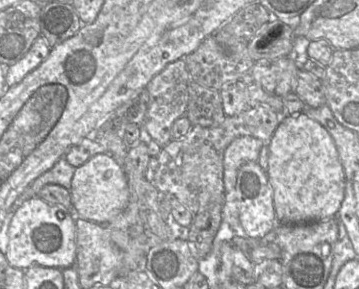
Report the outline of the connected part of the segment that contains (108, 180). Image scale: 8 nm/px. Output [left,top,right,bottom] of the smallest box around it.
[70,153,130,225]

